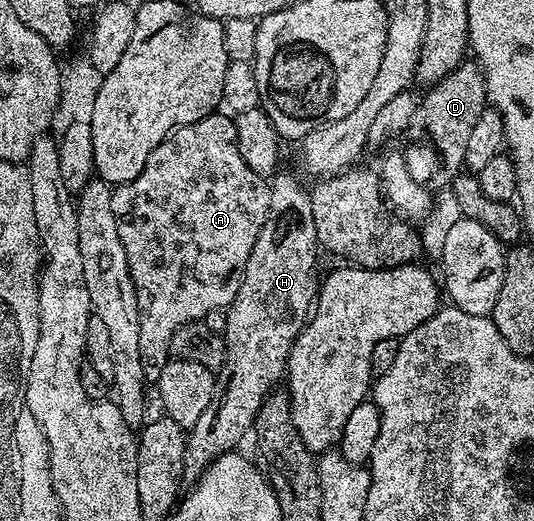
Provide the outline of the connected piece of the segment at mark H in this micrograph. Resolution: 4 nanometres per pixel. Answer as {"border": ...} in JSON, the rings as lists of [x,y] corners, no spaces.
{"border":[[[277,172],[270,181],[270,211],[266,215],[266,223],[262,223],[262,231],[258,231],[258,243],[254,243],[254,251],[250,251],[250,259],[246,259],[238,295],[223,314],[224,366],[216,373],[214,395],[210,395],[210,403],[206,411],[202,411],[198,423],[194,423],[194,427],[186,433],[185,482],[194,483],[207,471],[214,459],[233,452],[239,446],[236,444],[243,439],[244,432],[247,429],[249,432],[255,426],[256,416],[265,397],[279,386],[276,385],[279,381],[281,384],[288,367],[292,344],[308,322],[318,296],[316,252],[321,252],[321,249],[318,231],[314,231],[314,211],[309,190],[300,186],[300,181],[294,174]]]}

